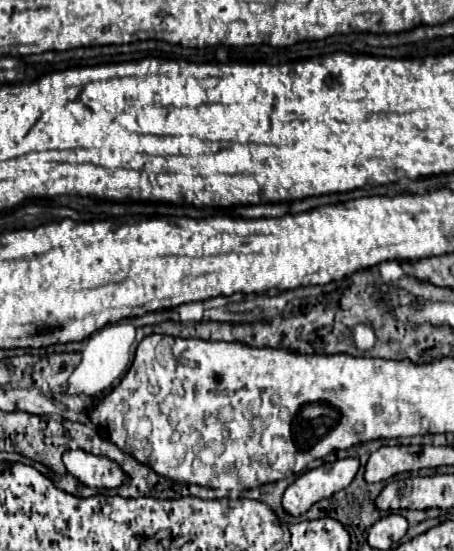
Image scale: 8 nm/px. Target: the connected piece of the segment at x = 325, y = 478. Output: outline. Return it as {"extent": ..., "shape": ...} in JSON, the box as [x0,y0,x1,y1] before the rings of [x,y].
{"extent":[282,458,358,516],"shape":[[[344,458],[304,472],[286,488],[282,496],[284,510],[290,516],[304,514],[322,498],[328,498],[340,492],[340,488],[346,488],[354,480],[358,466],[358,458]]]}

